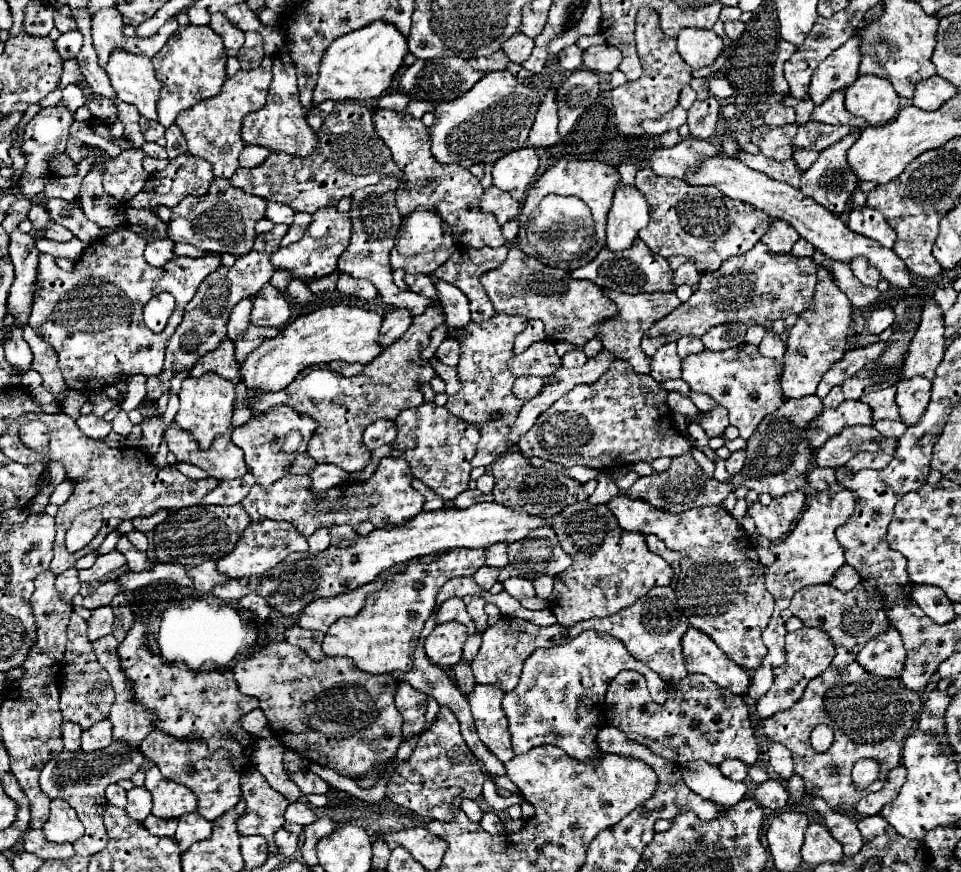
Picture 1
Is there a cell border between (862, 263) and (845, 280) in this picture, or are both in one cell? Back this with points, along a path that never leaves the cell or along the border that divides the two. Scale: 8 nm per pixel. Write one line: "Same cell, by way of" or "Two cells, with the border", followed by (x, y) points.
Two cells, with the border (850, 262), (854, 276), (864, 286), (877, 288)

